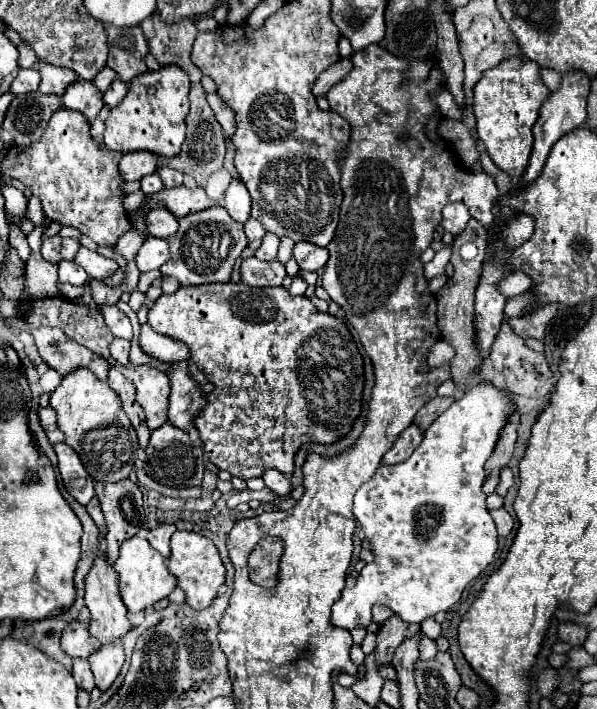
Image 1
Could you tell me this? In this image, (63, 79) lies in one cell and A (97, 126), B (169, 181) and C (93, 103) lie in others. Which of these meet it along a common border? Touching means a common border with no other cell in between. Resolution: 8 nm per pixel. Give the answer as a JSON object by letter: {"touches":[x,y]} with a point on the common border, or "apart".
{"A":"apart","B":"apart","C":{"touches":[69,86]}}

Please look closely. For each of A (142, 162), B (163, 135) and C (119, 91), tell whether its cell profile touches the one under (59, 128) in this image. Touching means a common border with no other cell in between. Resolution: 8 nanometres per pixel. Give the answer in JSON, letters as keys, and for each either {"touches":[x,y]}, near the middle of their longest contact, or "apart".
{"A":{"touches":[118,169]},"B":{"touches":[111,149]},"C":"apart"}

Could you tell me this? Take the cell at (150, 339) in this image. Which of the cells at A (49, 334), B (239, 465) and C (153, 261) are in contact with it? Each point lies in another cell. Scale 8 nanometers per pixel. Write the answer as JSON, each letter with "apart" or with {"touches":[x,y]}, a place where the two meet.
{"A":"apart","B":{"touches":[171,338]},"C":"apart"}

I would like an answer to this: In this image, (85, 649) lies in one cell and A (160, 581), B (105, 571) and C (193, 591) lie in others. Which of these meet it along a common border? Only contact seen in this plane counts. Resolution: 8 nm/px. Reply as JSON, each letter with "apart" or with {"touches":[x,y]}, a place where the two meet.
{"A":"apart","B":{"touches":[93,636]},"C":"apart"}

